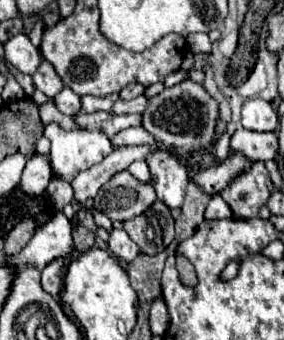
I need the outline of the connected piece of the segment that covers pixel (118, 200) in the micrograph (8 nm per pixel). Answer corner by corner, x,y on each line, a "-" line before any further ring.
129,171
113,175
93,199
93,207
105,213
111,221
129,221
143,215
155,201
151,185
139,183

